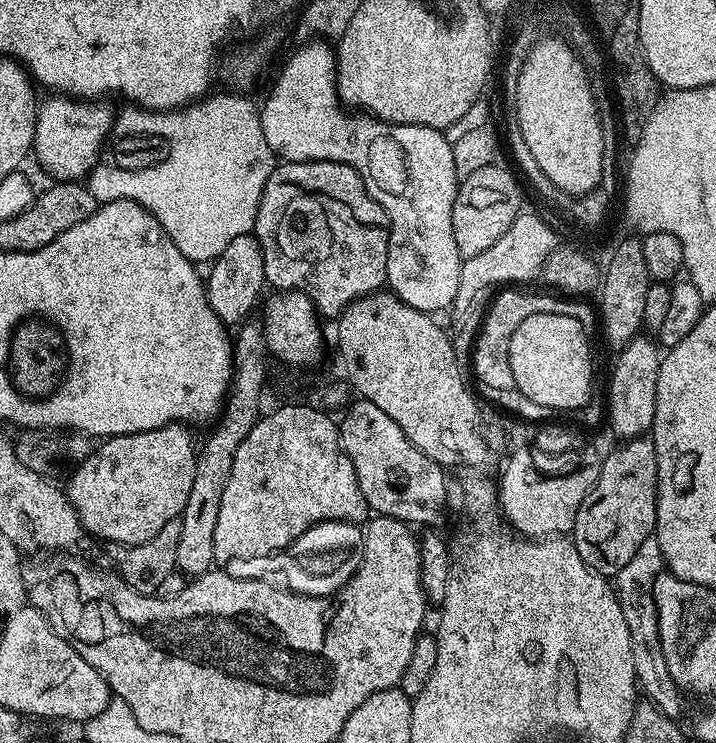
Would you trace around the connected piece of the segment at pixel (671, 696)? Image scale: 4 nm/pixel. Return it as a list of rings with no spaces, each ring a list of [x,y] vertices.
[[[655,535],[648,536],[646,542],[638,546],[638,554],[634,554],[634,558],[630,558],[630,562],[626,562],[626,566],[616,573],[614,591],[618,606],[622,606],[622,618],[626,618],[626,630],[630,630],[630,650],[634,654],[634,674],[639,691],[647,703],[662,710],[662,714],[670,719],[679,721],[684,712],[685,697],[674,678],[670,678],[670,669],[666,667],[666,657],[662,654],[662,644],[658,638],[658,610],[652,597],[654,582],[665,568]]]

